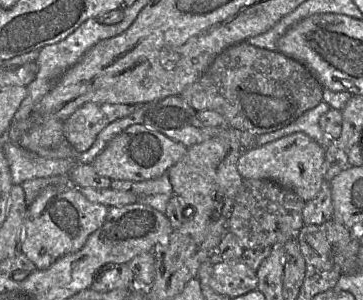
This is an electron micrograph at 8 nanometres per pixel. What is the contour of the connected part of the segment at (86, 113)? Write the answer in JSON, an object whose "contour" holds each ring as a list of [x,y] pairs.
{"contour":[[[85,104],[64,121],[64,136],[74,150],[82,154],[92,146],[97,135],[107,125],[129,116],[136,107],[132,104]]]}

